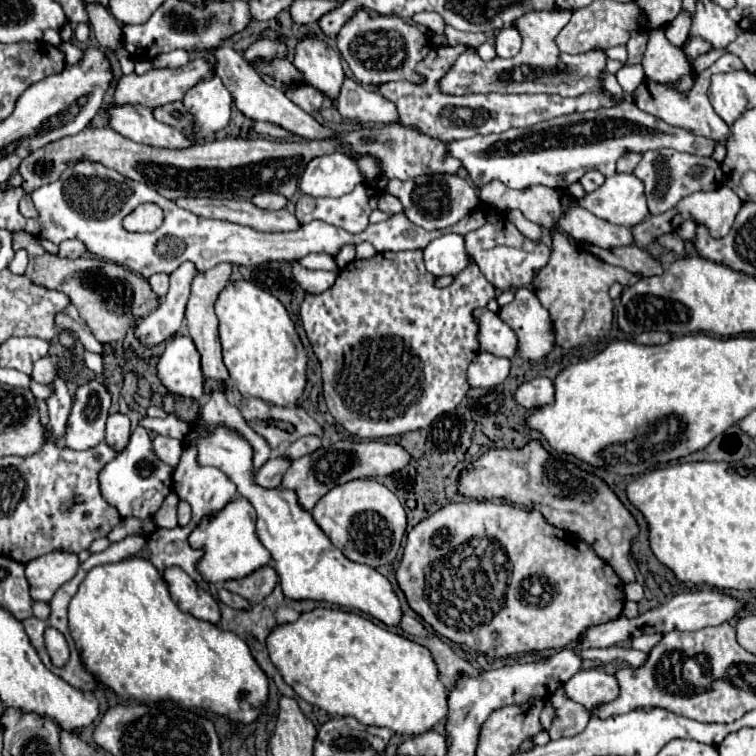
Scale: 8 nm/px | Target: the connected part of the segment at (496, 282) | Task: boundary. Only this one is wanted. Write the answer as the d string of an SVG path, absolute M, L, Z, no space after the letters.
M498 219L494 223L484 223L480 229L468 233L466 237L466 249L484 273L484 277L500 291L506 289L518 289L524 285L530 285L534 275L548 263L550 249L538 241L526 239L510 221Z

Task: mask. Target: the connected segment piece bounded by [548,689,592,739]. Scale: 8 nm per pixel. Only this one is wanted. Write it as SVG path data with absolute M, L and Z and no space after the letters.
M558 689L550 697L552 705L556 705L556 721L550 727L550 739L560 739L560 737L574 737L584 731L588 719L592 717L580 703L574 703L564 695L562 689Z

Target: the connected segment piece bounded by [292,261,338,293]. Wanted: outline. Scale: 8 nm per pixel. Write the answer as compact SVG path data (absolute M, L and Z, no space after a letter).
M298 261L292 263L292 275L294 279L300 283L300 287L306 293L322 293L324 289L328 289L338 273L328 273L328 271L312 271L302 267Z

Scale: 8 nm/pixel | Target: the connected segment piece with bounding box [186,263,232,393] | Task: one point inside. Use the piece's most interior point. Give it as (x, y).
(202, 323)

